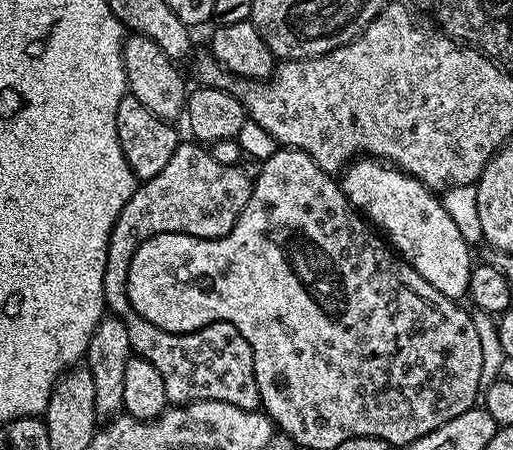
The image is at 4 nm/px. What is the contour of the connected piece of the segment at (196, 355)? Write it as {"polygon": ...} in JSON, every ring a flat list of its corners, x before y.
{"polygon":[[179,141,164,169,135,189,112,228,108,260,104,264,106,310,126,322,131,351,148,360,164,376,168,403,184,406,187,402,220,400,236,404,236,408,257,410,260,392,256,388,252,348,232,324,213,322,191,334,165,334,156,324,148,324,148,320,139,316,128,300,128,264,144,240,169,230,197,238,223,238,232,232,240,212,244,212,244,204,248,204,251,175,246,175,241,165,229,166,212,160,205,145,189,141]]}

